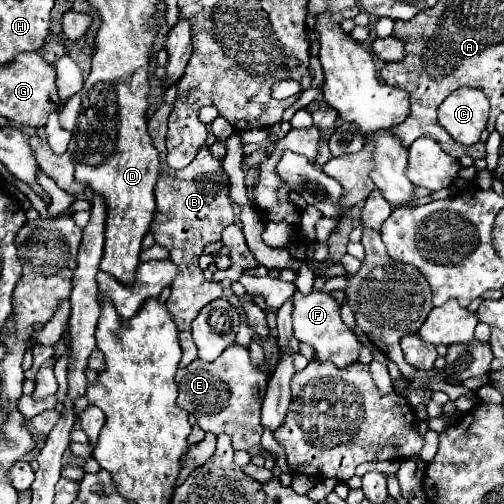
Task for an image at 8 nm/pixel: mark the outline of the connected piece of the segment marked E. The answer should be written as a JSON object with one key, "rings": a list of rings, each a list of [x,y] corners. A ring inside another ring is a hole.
{"rings":[[[233,343],[217,361],[205,363],[201,359],[195,359],[191,365],[177,371],[177,405],[195,415],[203,431],[209,431],[213,435],[227,433],[233,441],[235,451],[241,449],[249,455],[261,455],[261,403],[265,397],[267,381],[269,375],[251,365],[249,351]]]}

